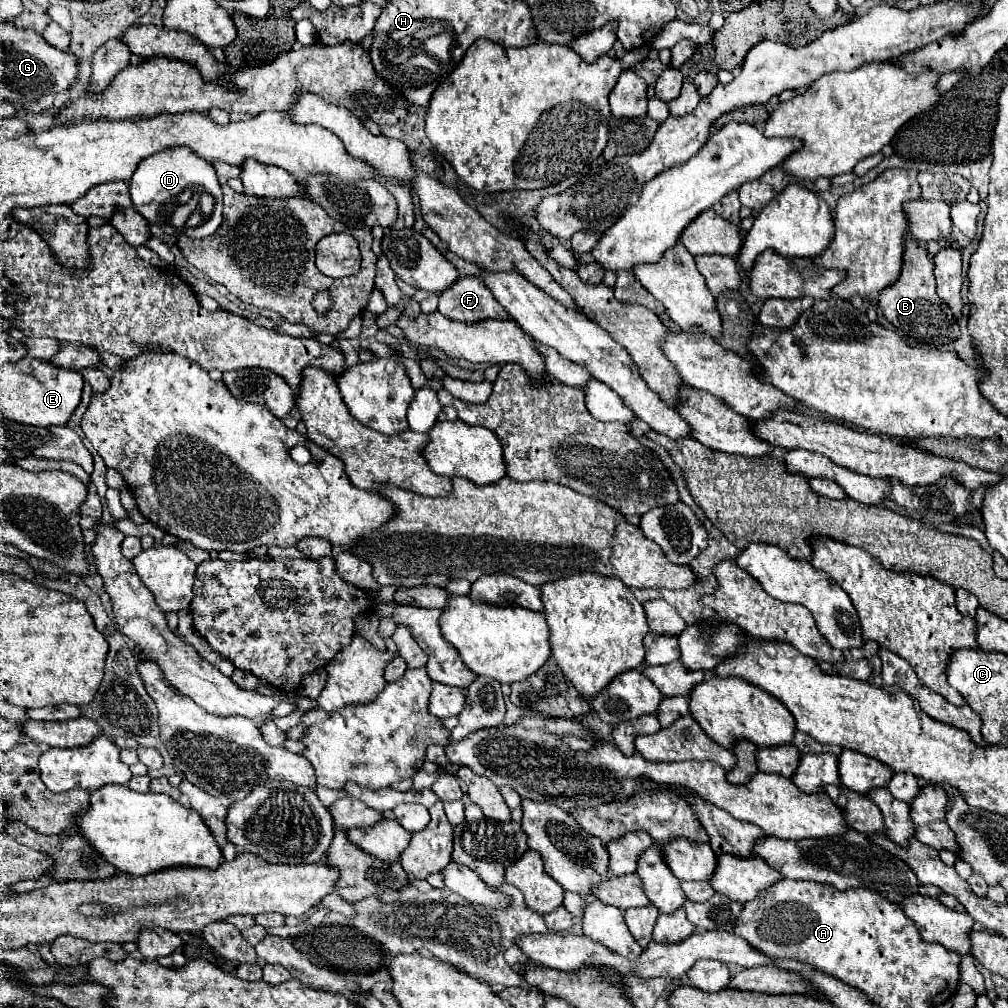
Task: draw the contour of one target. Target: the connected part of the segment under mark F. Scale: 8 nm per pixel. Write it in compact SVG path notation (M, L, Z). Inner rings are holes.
M458 277L446 291L442 291L438 311L460 323L480 323L486 319L510 317L478 277Z

